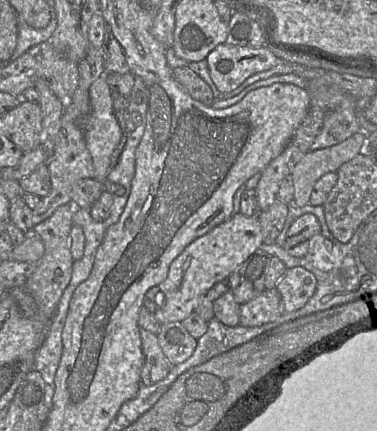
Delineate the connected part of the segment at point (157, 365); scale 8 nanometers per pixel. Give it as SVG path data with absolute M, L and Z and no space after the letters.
M140 328L142 353L144 357L141 370L141 384L150 386L164 379L173 365L164 355L156 334Z

